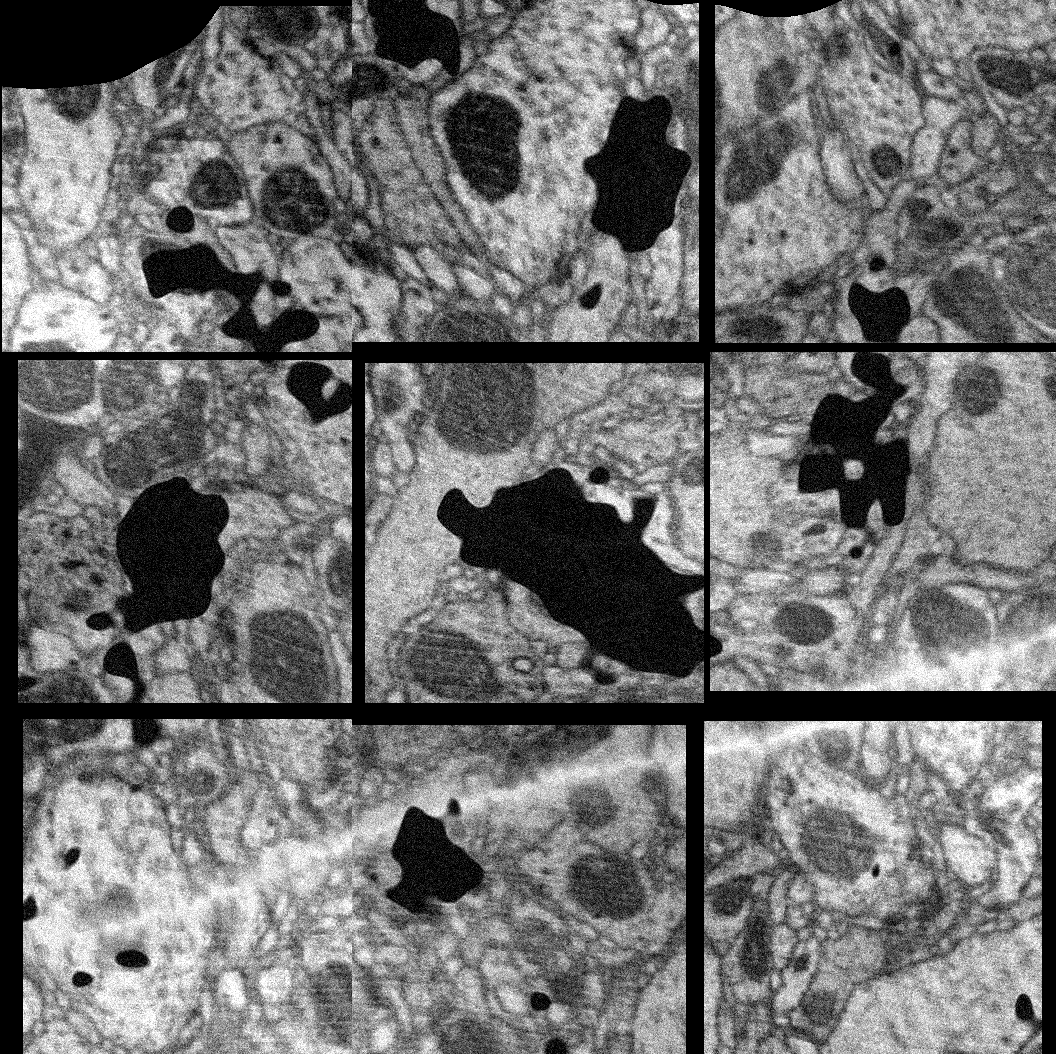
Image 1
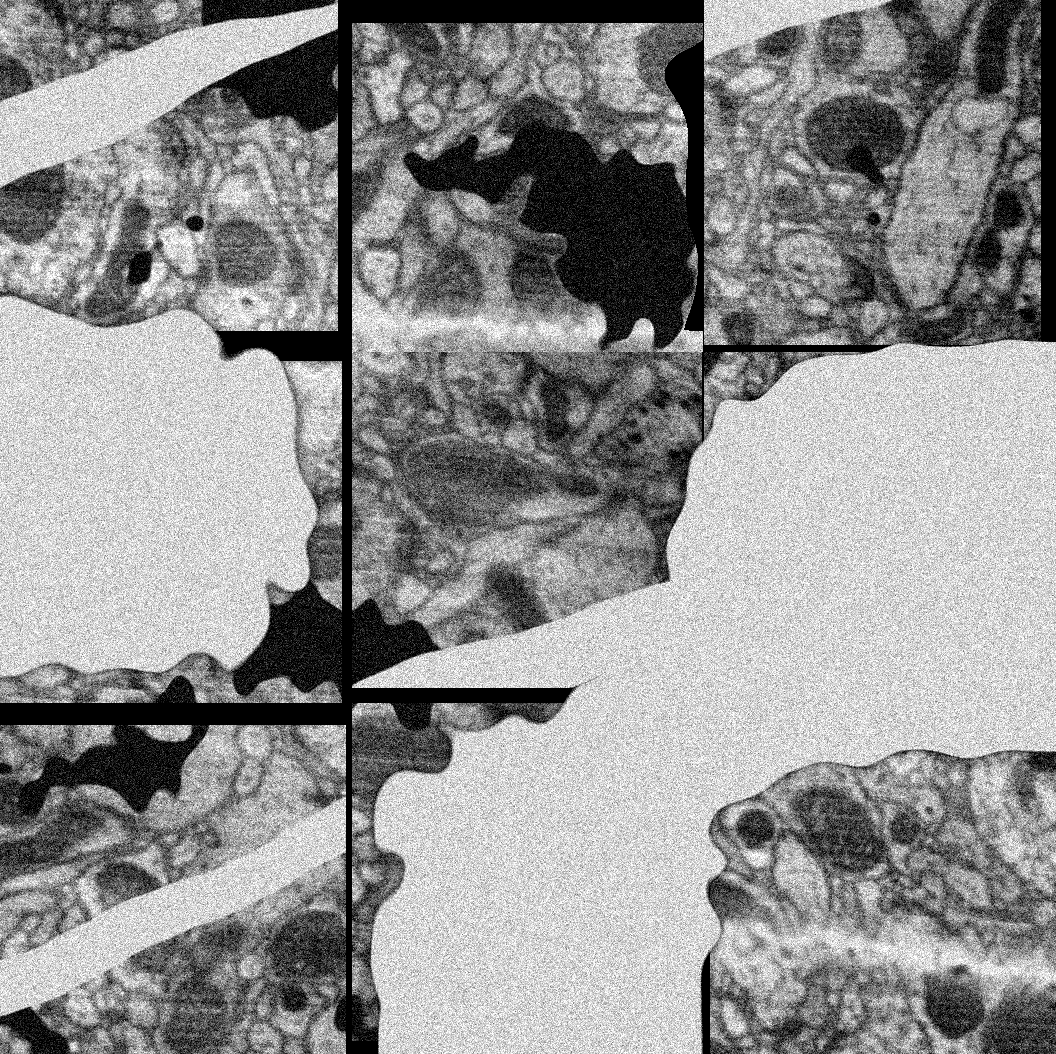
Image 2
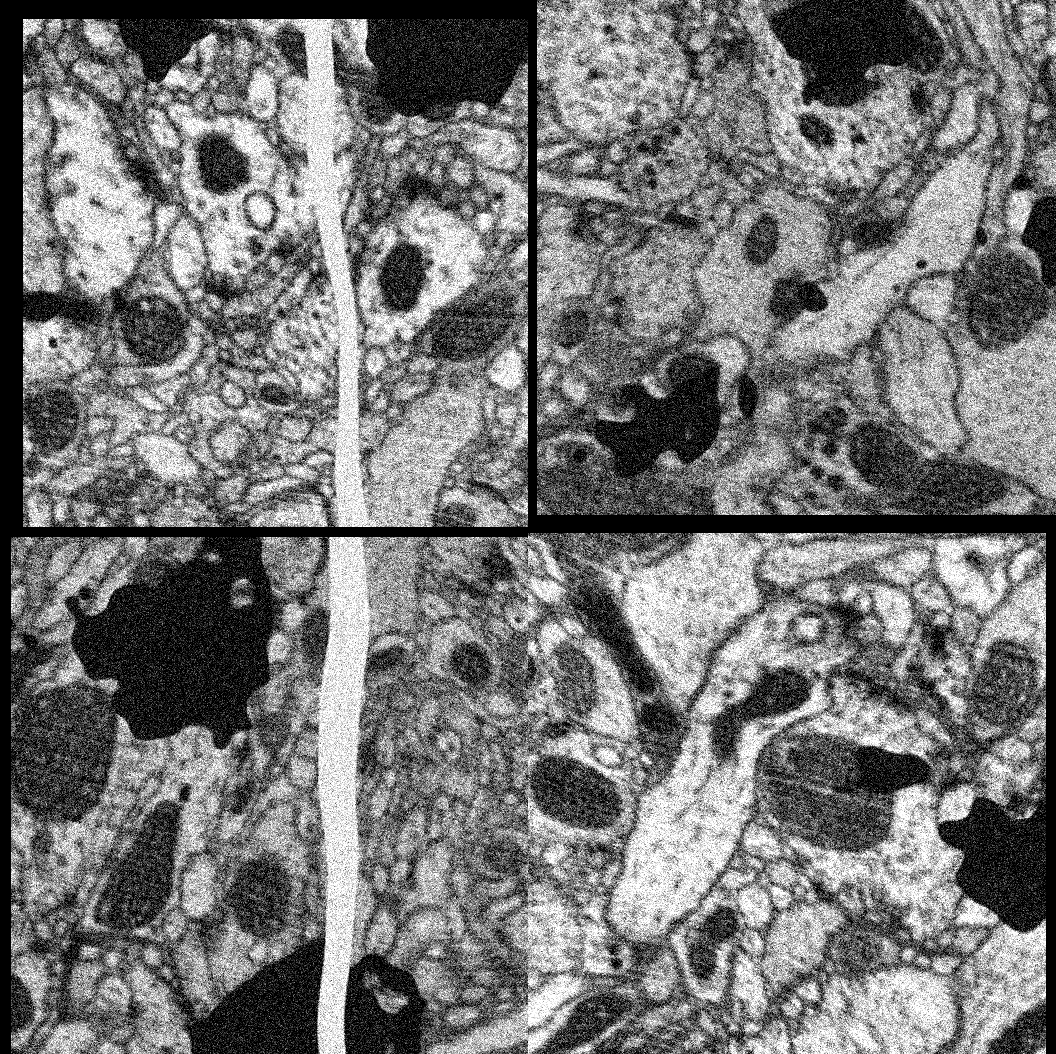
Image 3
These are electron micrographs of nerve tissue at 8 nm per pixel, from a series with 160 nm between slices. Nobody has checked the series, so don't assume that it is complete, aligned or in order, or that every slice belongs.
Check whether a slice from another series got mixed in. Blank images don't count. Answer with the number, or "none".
none

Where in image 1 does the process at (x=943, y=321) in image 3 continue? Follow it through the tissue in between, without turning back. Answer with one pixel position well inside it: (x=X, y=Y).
(x=919, y=335)

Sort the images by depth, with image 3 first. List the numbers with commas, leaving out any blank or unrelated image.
3, 2, 1

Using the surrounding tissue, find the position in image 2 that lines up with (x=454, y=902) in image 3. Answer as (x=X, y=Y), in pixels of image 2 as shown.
(x=747, y=242)

